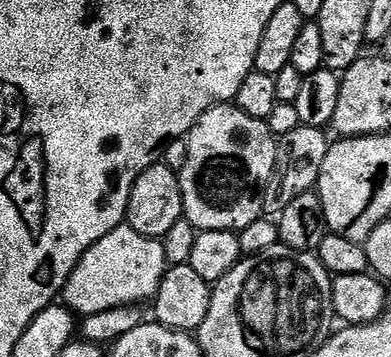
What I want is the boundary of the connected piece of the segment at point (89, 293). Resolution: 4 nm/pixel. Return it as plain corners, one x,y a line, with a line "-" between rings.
122,223
115,231
103,235
103,239
99,239
93,244
90,252
81,256
81,262
75,267
75,271
71,271
65,284
64,304
72,309
74,314
88,315
124,305
137,305
145,300
148,302
156,297
157,289
161,285
162,279
165,278
166,268
165,252
160,240
156,237
139,235
139,231
135,231
128,223

